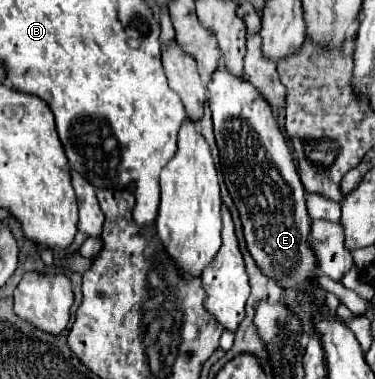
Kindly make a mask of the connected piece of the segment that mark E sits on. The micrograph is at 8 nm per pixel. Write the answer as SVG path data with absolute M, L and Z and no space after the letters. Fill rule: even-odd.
M220 66L220 70L216 70L216 74L212 74L208 82L208 104L214 118L214 134L216 134L216 144L220 150L224 182L230 190L230 196L234 198L238 206L248 250L266 276L272 276L274 280L278 280L282 288L298 290L300 284L308 284L308 280L316 276L314 272L316 258L308 240L310 216L306 210L304 186L296 172L296 164L292 160L288 142L274 120L272 106L268 106L268 100L260 92L256 92L256 88L248 80L230 74L226 66Z

